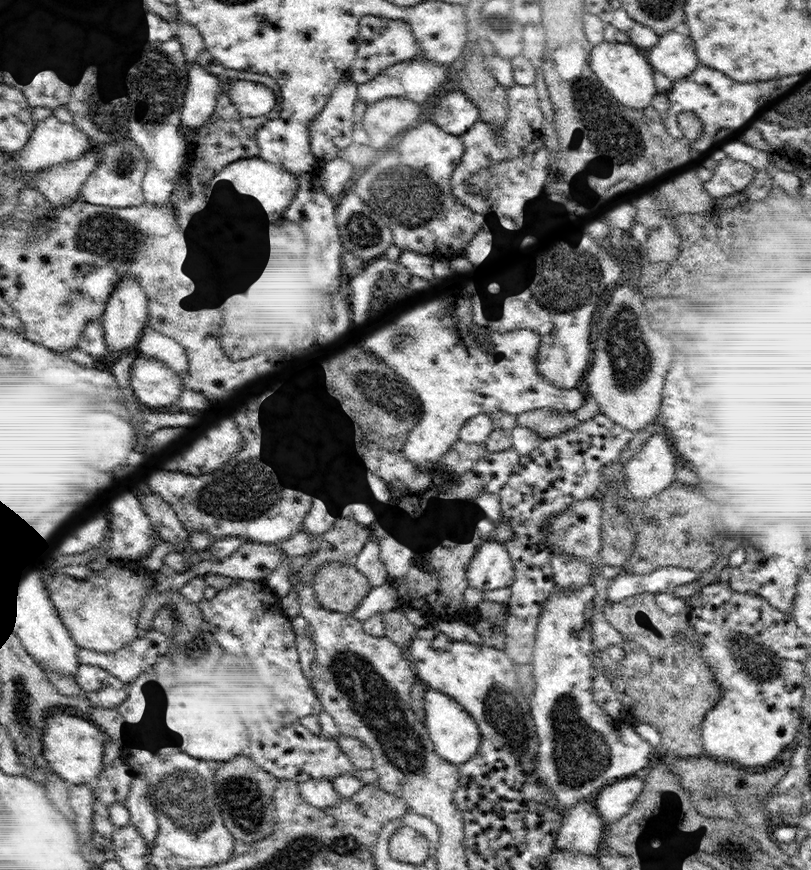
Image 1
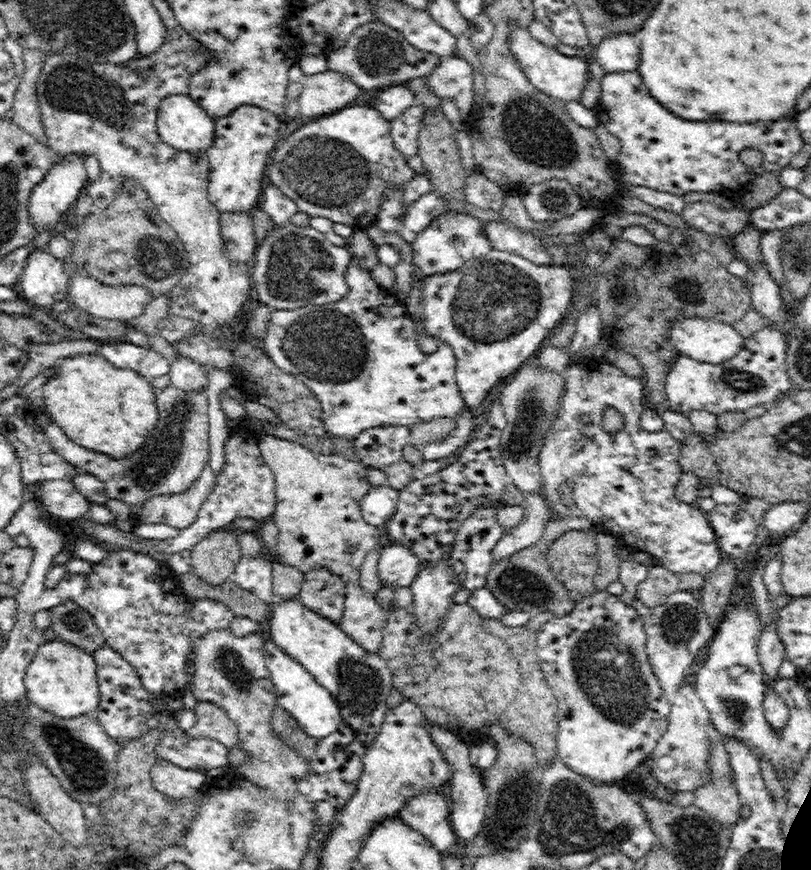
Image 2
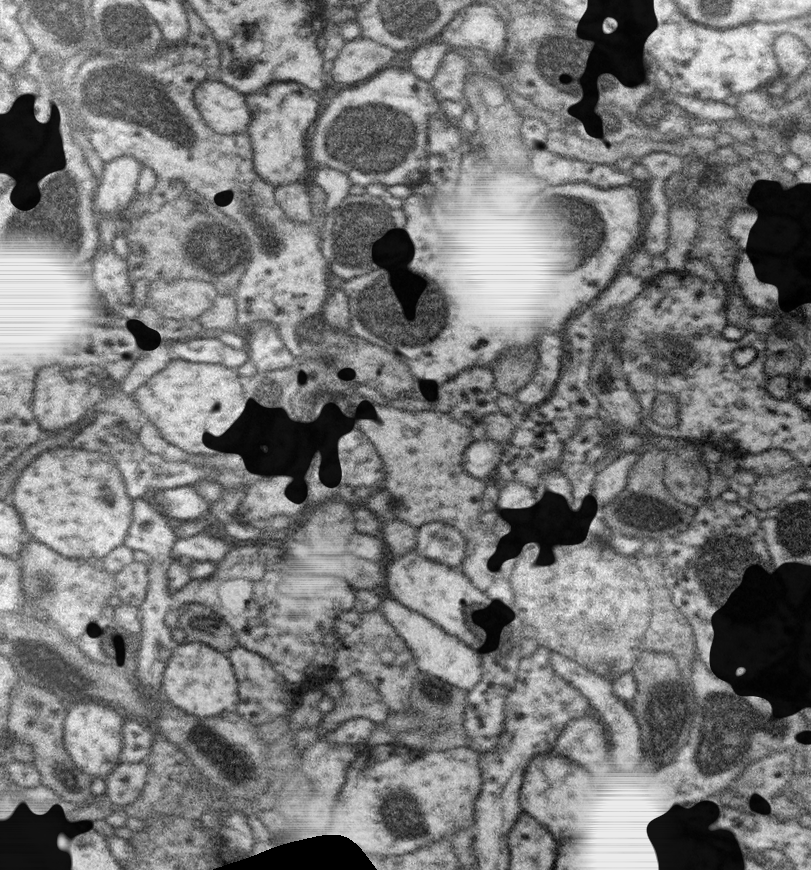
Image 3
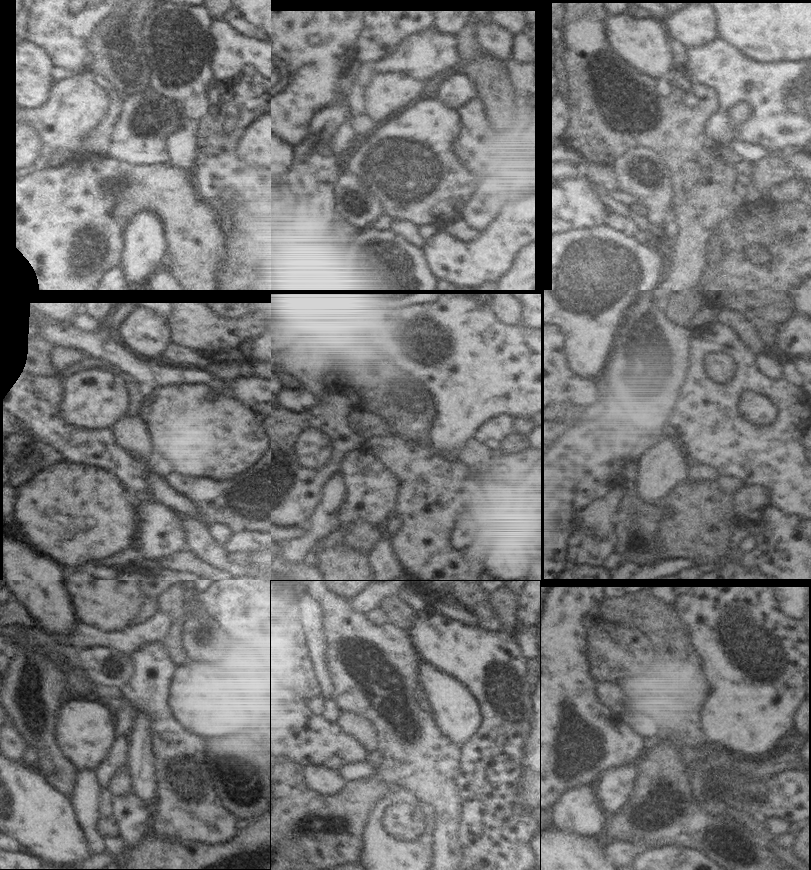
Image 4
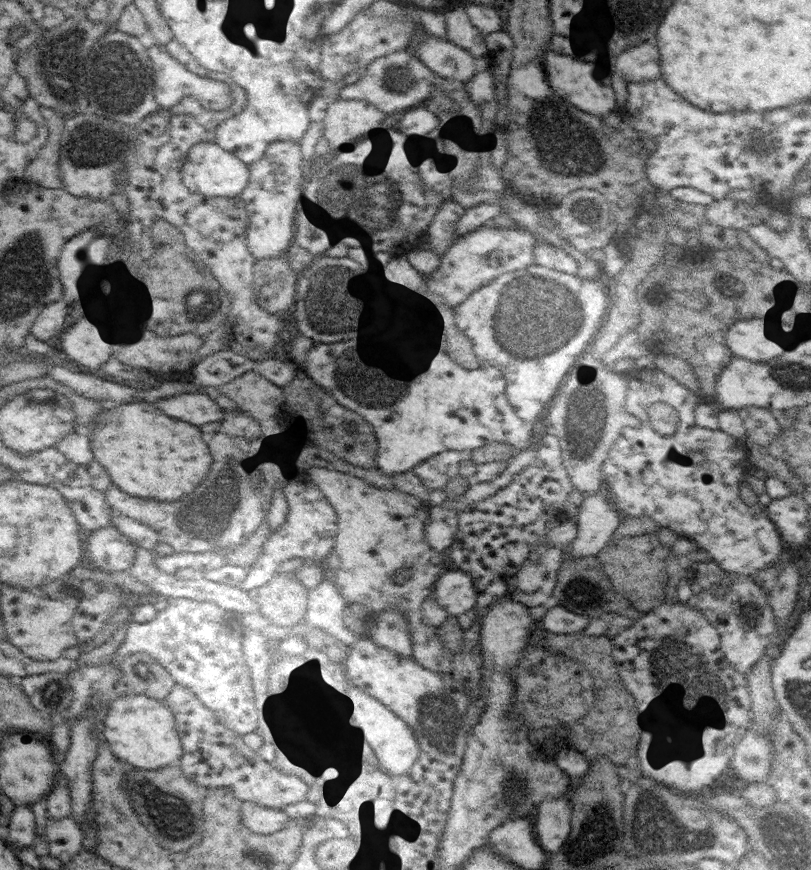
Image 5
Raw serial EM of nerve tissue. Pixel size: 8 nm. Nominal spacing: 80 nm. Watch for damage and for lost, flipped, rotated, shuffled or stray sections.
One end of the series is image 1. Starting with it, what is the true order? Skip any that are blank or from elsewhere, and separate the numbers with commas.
1, 4, 5, 2, 3

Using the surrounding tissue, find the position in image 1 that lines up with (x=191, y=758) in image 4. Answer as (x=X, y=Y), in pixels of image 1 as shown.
(x=187, y=779)

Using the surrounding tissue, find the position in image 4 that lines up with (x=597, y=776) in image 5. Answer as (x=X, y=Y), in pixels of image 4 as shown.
(x=659, y=735)

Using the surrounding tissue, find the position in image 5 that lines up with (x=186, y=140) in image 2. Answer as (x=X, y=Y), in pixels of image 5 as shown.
(x=213, y=182)

